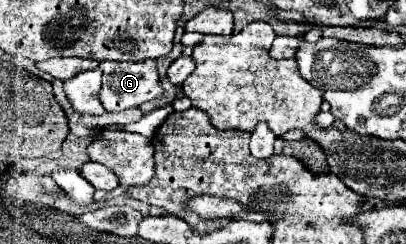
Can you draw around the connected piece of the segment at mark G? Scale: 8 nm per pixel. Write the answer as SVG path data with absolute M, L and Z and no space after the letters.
M151 58L141 60L141 62L99 62L99 68L103 72L103 86L101 86L99 98L101 98L101 104L105 106L105 110L109 110L109 112L137 108L143 102L149 102L163 94L157 64Z

